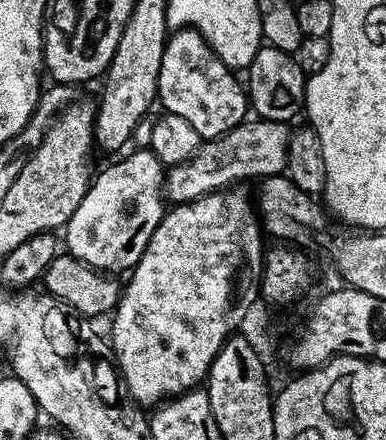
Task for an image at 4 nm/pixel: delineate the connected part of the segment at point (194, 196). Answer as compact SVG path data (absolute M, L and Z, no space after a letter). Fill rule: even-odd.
M245 119L225 137L205 140L200 152L195 153L189 161L171 166L164 174L162 192L169 202L183 203L196 201L208 193L218 193L237 183L248 183L244 181L251 177L279 177L288 167L288 144L291 138L292 134L285 122Z

